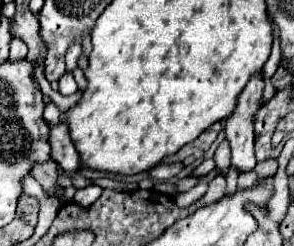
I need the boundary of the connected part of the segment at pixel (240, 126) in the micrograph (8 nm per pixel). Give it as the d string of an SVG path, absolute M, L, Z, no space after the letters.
M252 75L246 89L238 97L236 109L226 121L226 139L232 147L232 167L236 167L240 173L246 173L256 167L254 157L254 111L258 109L258 101L262 97L264 81L262 75Z

